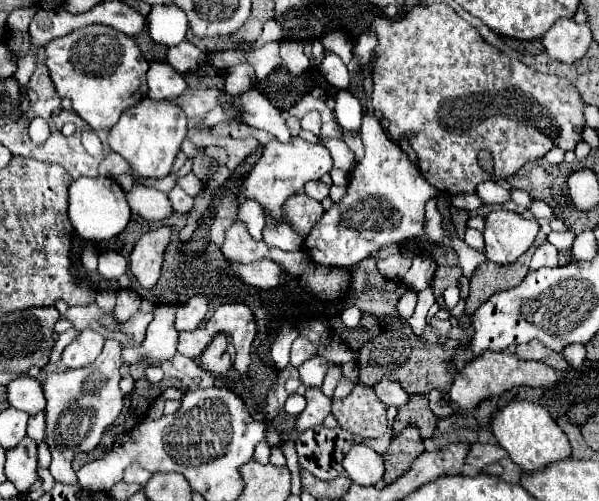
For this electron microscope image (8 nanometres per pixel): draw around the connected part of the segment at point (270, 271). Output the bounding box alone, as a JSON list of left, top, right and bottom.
[229,260,282,290]

